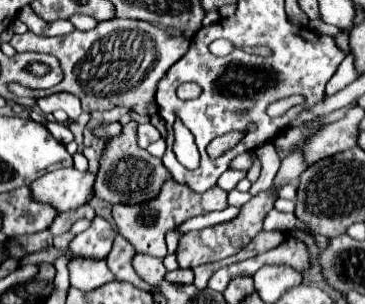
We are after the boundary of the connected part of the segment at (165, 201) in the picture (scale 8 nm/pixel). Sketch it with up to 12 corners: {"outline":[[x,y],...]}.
{"outline":[[173,179],[147,207],[113,207],[137,253],[165,257],[165,233],[227,207],[227,191],[193,195]]}

